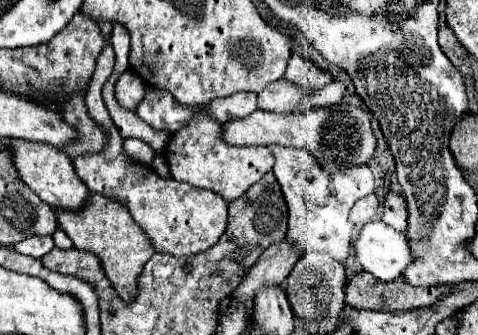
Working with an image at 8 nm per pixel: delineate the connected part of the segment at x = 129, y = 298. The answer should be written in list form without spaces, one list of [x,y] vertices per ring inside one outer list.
[[[92,193],[90,209],[86,209],[86,213],[58,213],[58,223],[72,239],[76,249],[86,249],[100,257],[106,277],[120,299],[124,303],[132,303],[138,297],[138,273],[142,273],[144,263],[154,255],[154,245],[150,237],[134,223],[128,209],[114,199]]]

